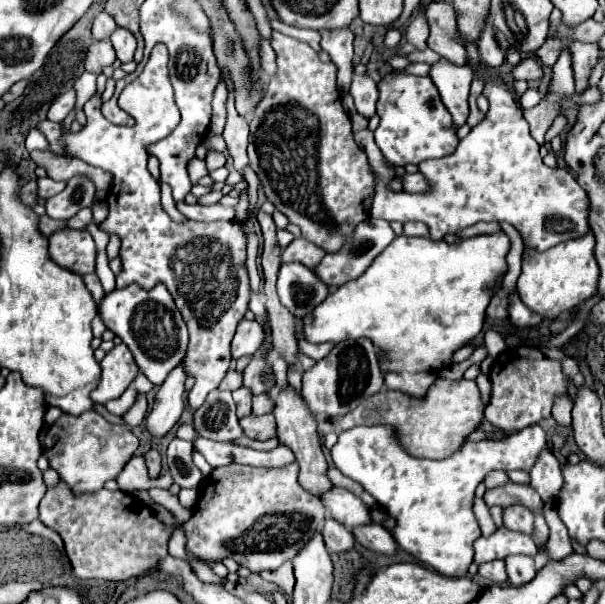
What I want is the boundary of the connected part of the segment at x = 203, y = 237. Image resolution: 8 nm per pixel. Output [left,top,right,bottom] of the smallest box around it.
[62,45,250,411]

